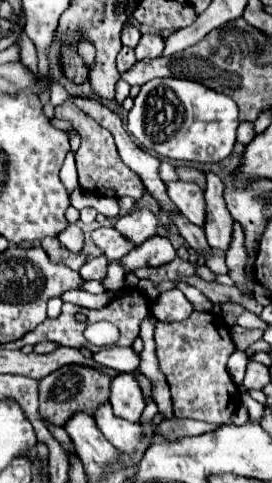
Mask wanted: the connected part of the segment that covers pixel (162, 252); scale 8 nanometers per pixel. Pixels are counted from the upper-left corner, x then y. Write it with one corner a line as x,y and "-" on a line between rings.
159,234
151,236
151,240
145,240
141,246
133,248
125,258
125,270
135,270
141,266
161,266
175,258
175,248
171,246
169,238
163,238

